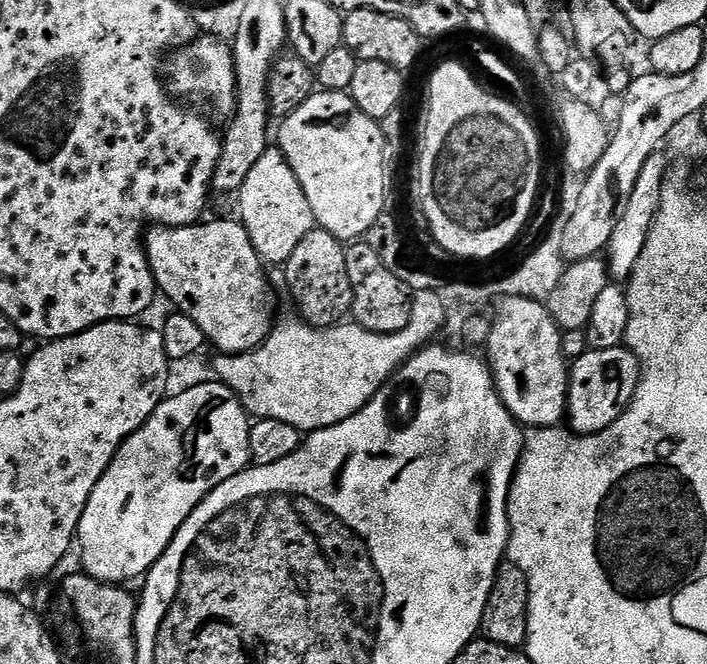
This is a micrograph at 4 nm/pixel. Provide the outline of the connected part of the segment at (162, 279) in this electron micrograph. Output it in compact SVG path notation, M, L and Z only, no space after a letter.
M239 219L212 220L209 224L197 222L186 228L152 226L143 237L144 253L148 255L148 267L161 297L172 300L175 311L194 318L205 341L220 354L237 356L240 352L252 352L268 339L274 327L274 315L268 305L268 288L264 285L264 272L260 256L250 242L244 225Z

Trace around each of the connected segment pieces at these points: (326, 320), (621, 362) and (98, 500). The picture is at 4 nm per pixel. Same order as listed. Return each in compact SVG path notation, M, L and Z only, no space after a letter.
M322 227L313 228L302 242L298 242L294 254L282 266L288 292L296 303L299 319L313 328L331 328L341 323L352 311L350 278L346 274L345 245L334 234Z
M627 347L583 352L570 364L567 427L578 436L589 436L606 430L606 426L613 424L626 411L639 381L640 362Z
M219 382L196 384L177 396L169 395L150 414L150 418L134 434L124 439L123 444L108 463L98 486L86 502L86 510L76 528L79 567L87 576L101 580L103 584L127 585L127 580L139 581L162 558L170 546L174 534L190 518L190 514L222 482L234 478L250 461L250 417L240 399Z

